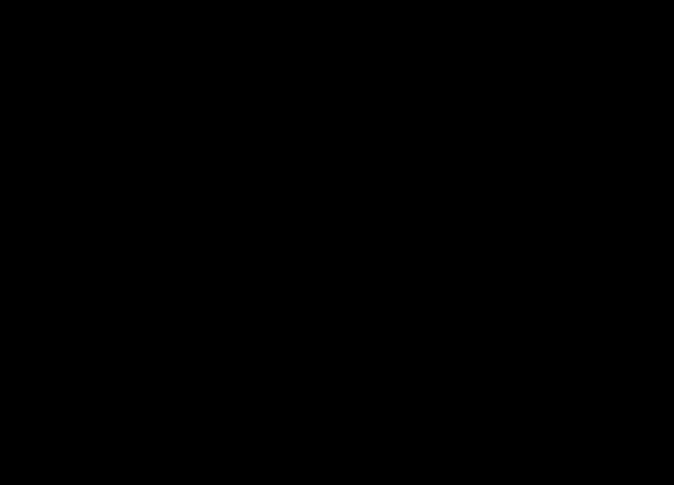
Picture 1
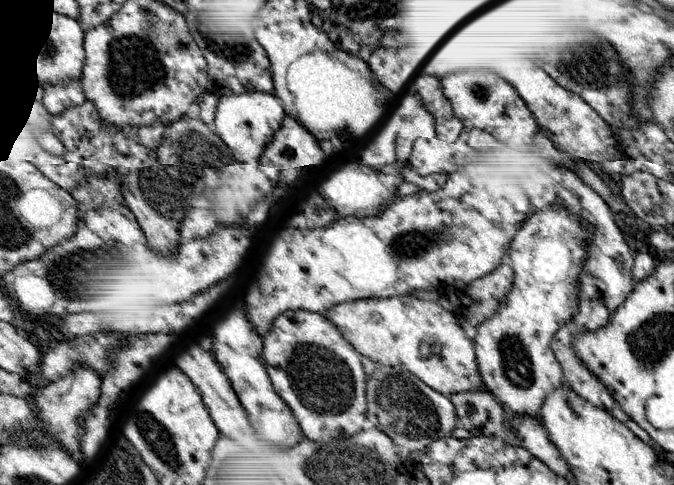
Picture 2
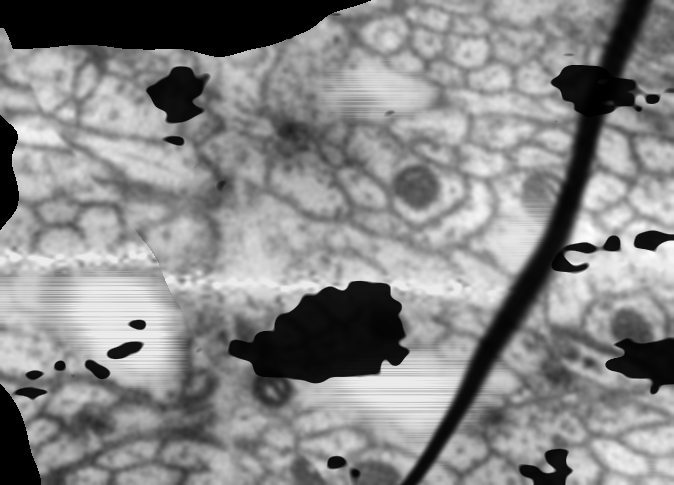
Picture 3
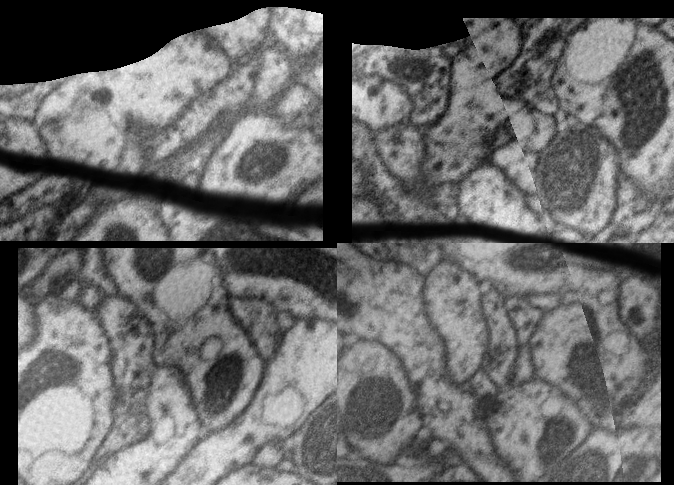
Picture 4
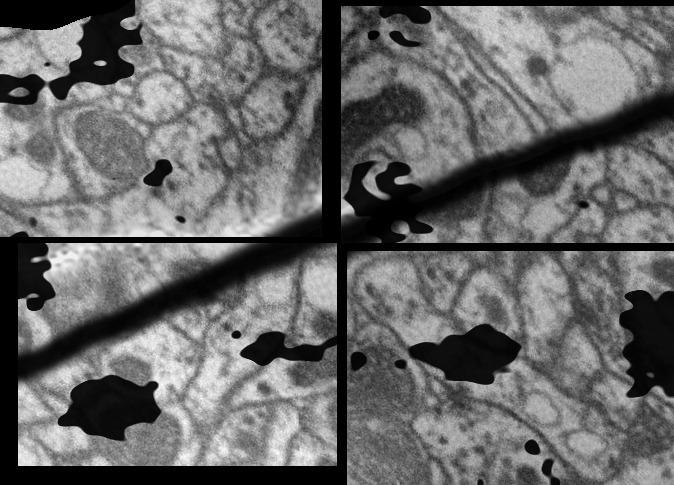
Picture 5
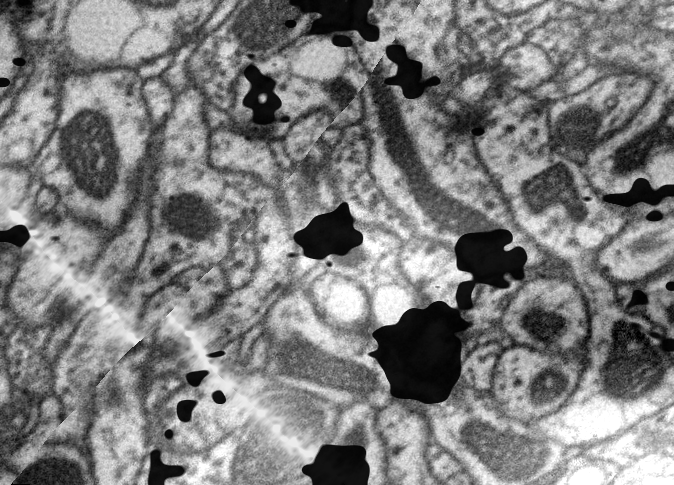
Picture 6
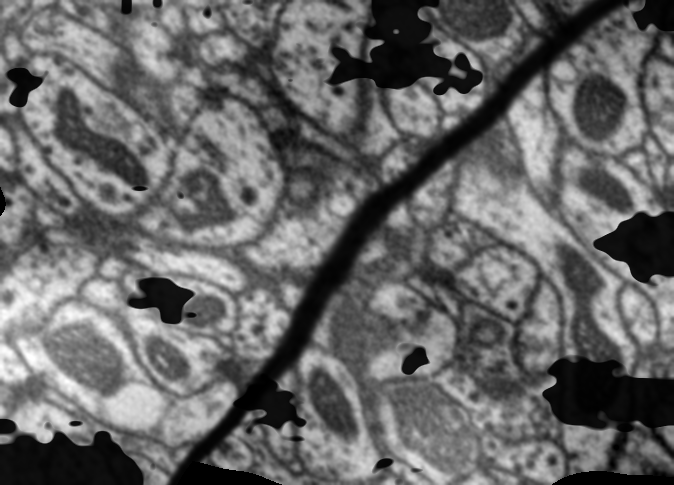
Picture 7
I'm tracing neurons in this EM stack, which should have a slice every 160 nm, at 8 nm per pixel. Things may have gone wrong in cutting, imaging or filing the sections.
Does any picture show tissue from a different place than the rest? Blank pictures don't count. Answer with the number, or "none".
3

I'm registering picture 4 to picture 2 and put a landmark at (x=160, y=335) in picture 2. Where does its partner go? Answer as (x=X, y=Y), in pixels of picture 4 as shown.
(x=576, y=319)

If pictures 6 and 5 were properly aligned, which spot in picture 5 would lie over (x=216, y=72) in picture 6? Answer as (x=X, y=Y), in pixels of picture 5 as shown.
(x=476, y=110)

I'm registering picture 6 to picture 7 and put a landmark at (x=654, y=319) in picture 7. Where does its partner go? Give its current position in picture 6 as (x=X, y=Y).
(x=45, y=352)

